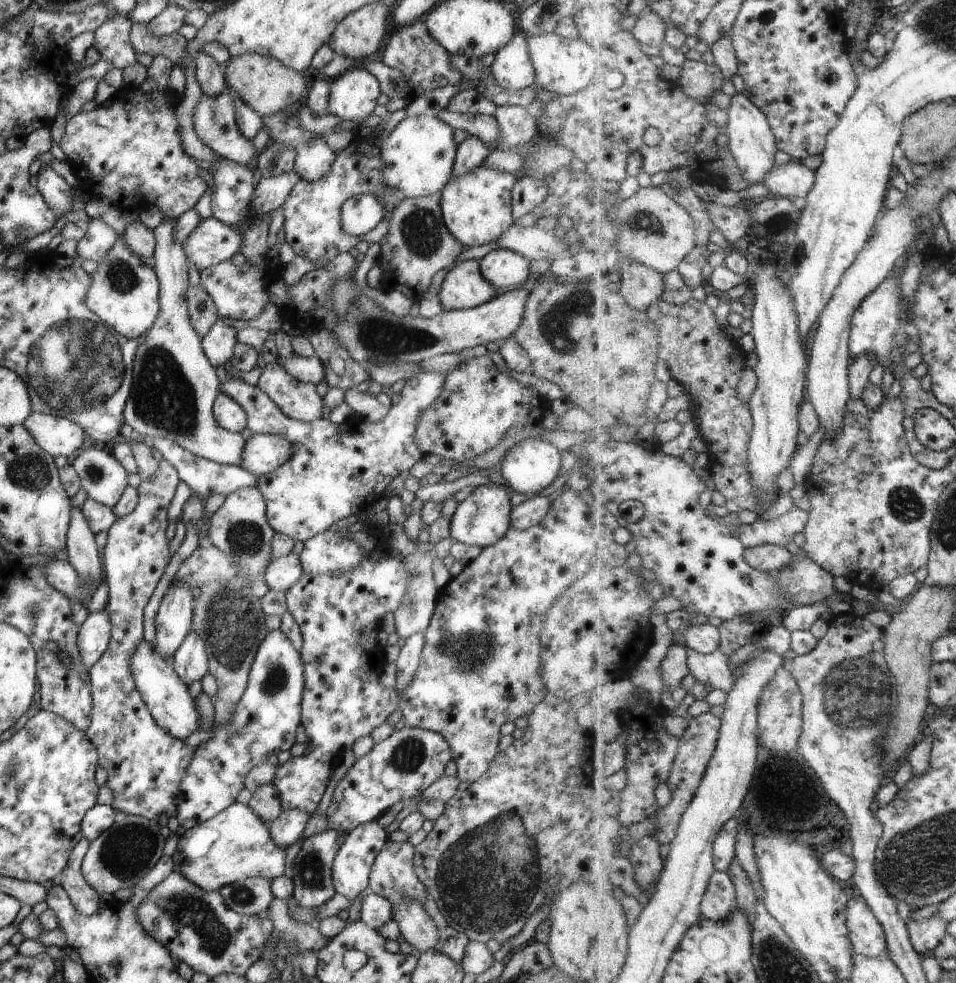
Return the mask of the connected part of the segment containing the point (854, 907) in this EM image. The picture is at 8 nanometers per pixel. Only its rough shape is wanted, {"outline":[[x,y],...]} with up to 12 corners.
{"outline":[[863,896],[848,902],[857,953],[888,956],[886,932]]}

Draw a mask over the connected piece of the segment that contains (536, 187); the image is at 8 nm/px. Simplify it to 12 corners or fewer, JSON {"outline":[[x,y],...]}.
{"outline":[[516,178],[510,192],[513,220],[531,213],[546,194],[543,180]]}

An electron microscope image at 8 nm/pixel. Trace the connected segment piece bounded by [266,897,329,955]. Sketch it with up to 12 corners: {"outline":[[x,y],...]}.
{"outline":[[272,897],[266,910],[289,953],[317,952],[329,939],[287,915],[286,900]]}

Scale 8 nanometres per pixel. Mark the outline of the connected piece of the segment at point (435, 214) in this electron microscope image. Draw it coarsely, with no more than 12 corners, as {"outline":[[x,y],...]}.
{"outline":[[440,191],[395,205],[378,242],[379,290],[418,302],[467,248]]}

